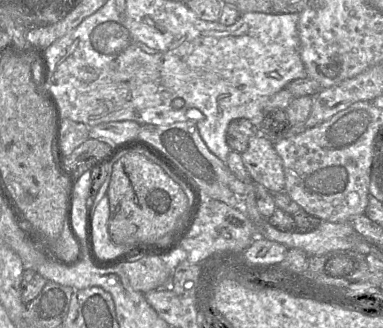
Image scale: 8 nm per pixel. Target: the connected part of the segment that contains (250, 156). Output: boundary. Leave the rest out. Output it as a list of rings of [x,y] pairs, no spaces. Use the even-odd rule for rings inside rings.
[[[257,132],[250,138],[241,158],[256,184],[263,185],[271,193],[284,190],[285,174],[282,159],[276,152],[271,139]]]

